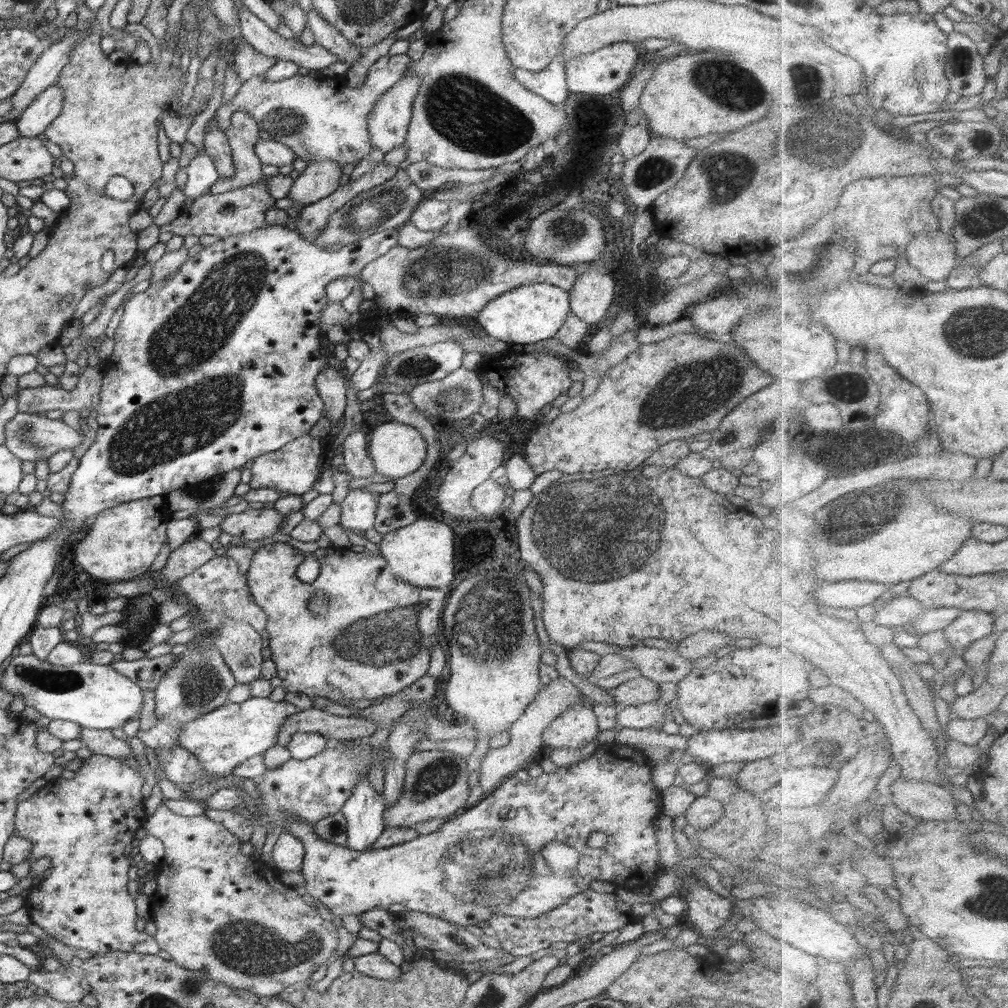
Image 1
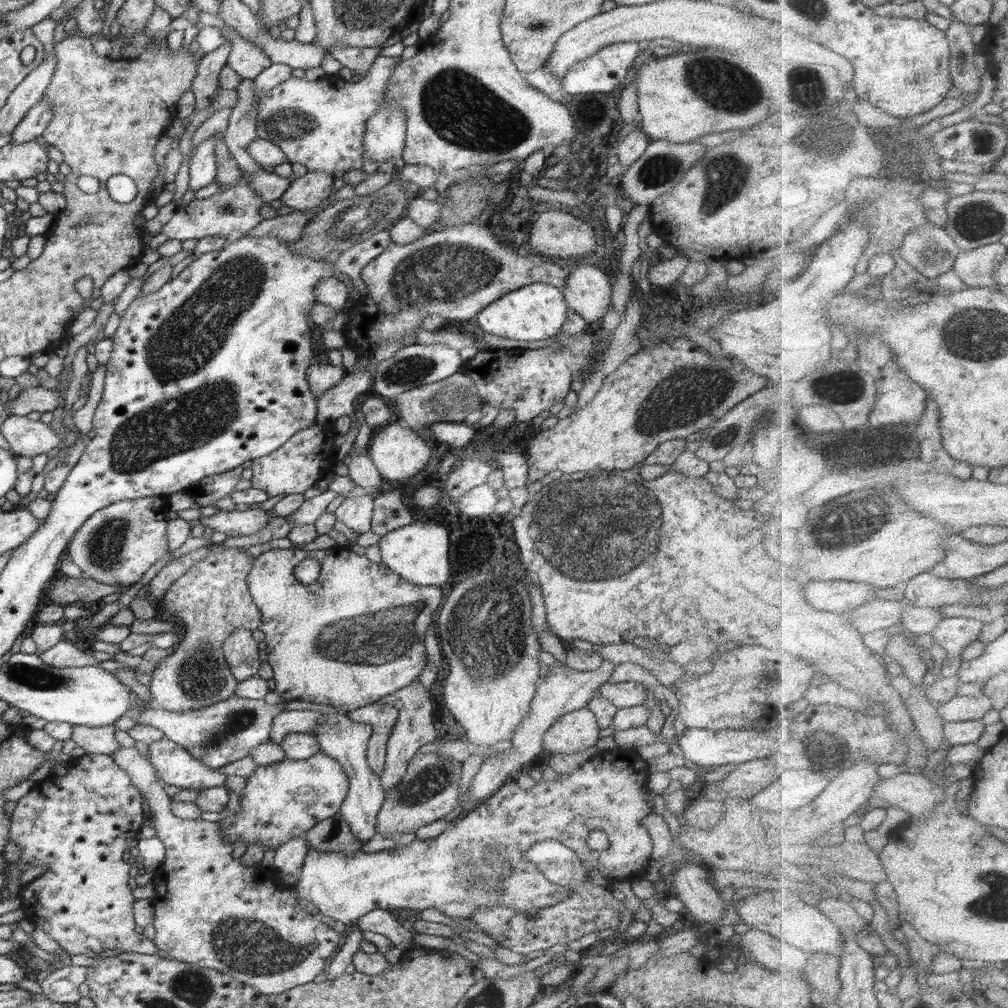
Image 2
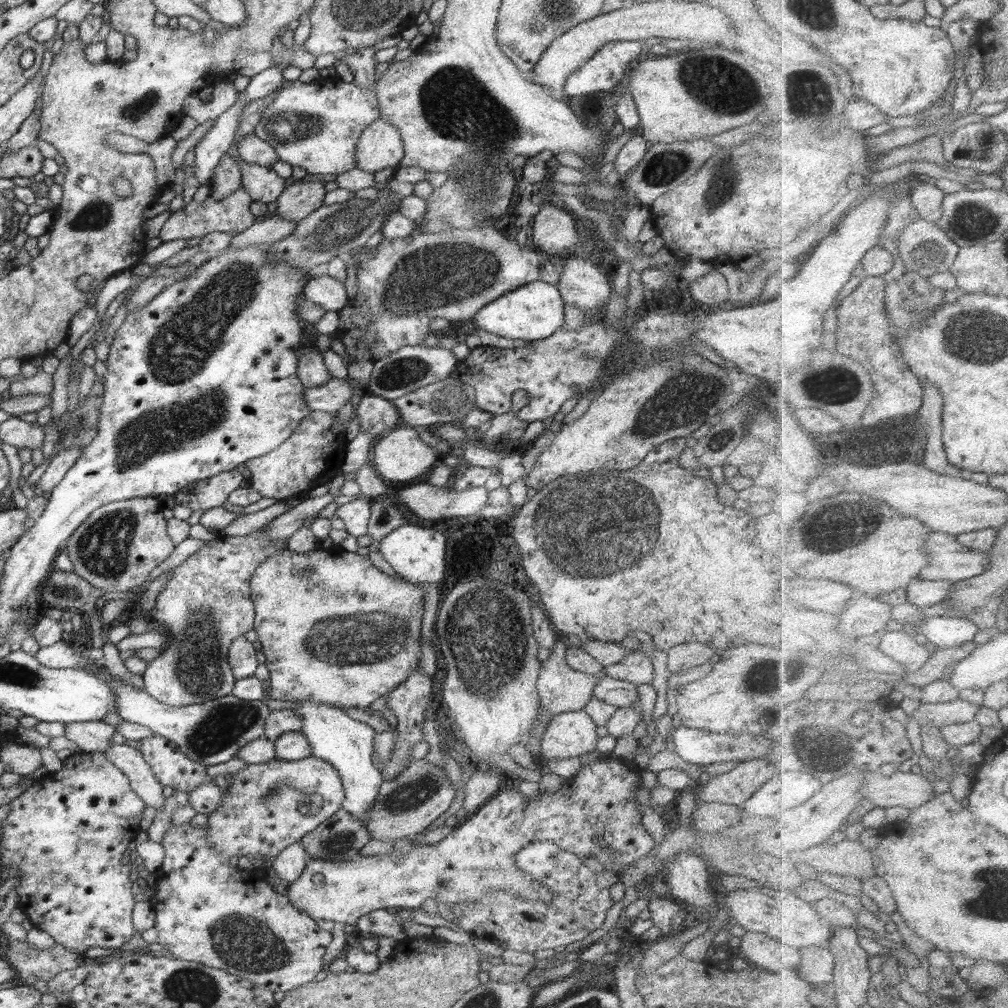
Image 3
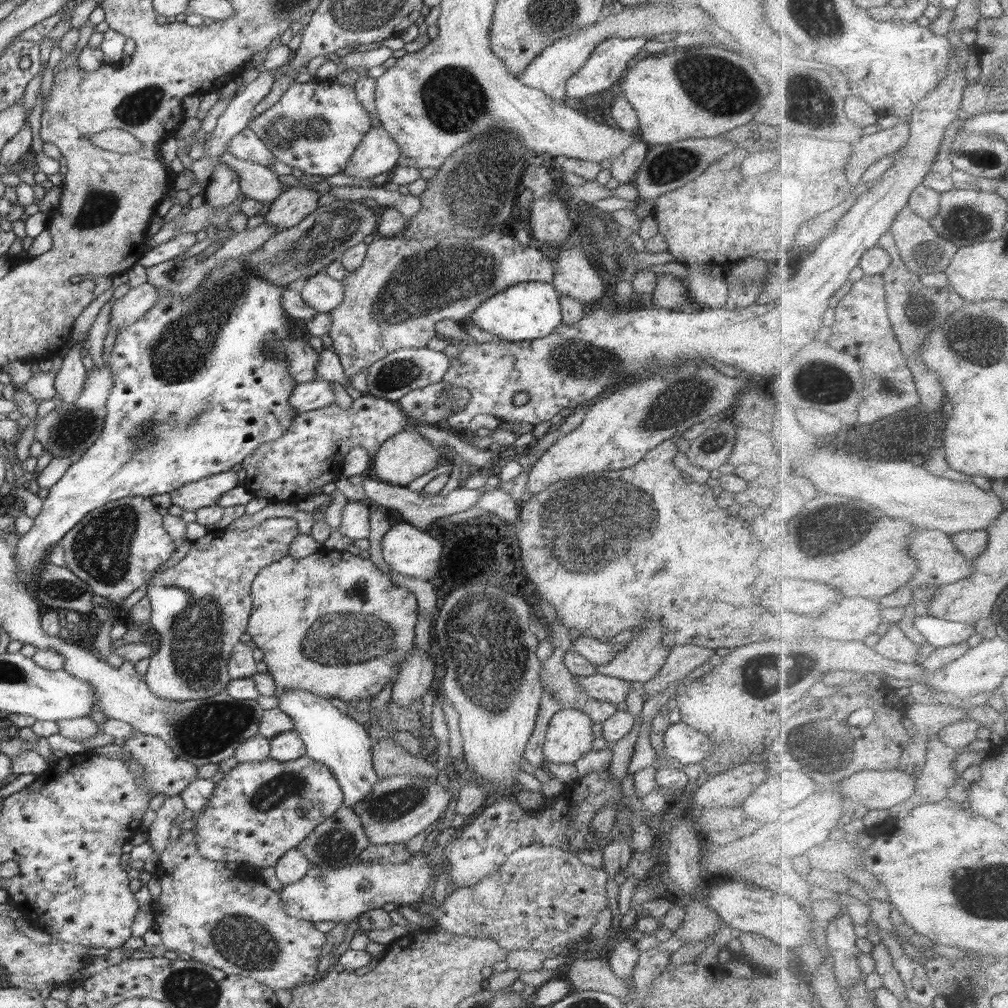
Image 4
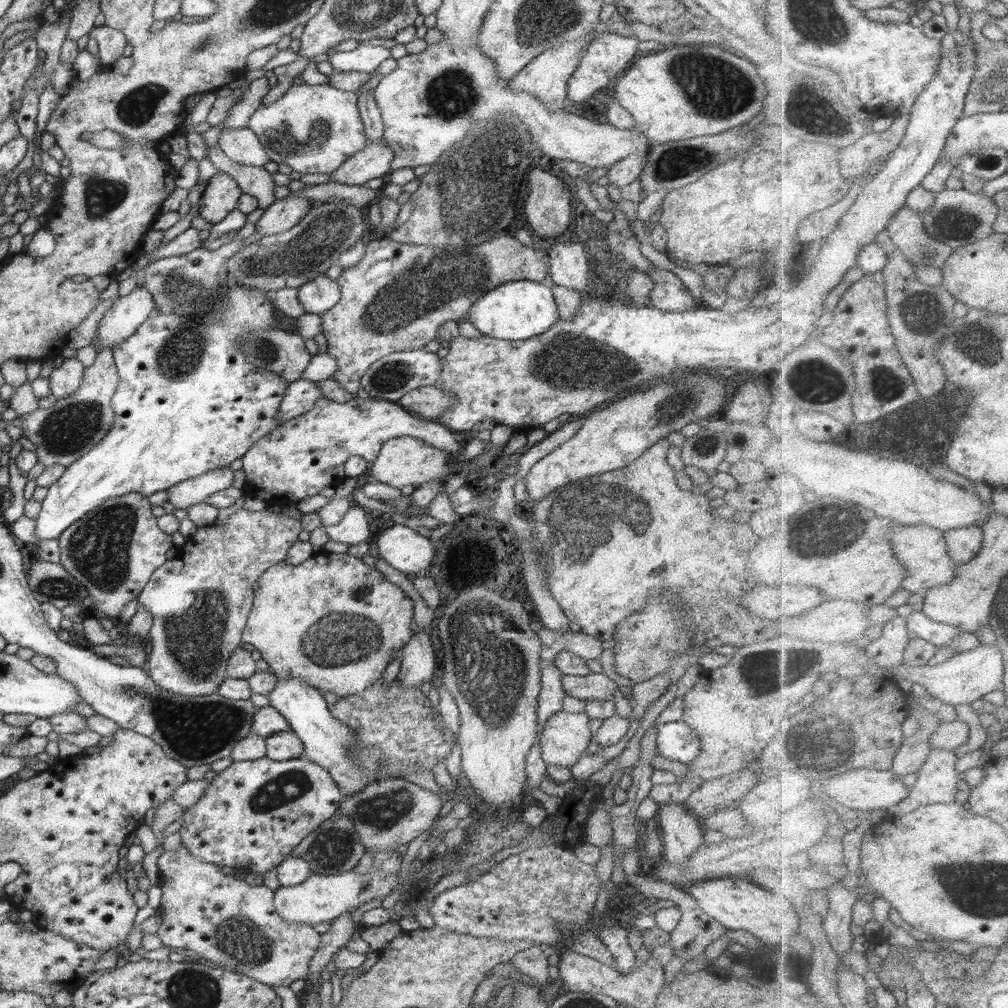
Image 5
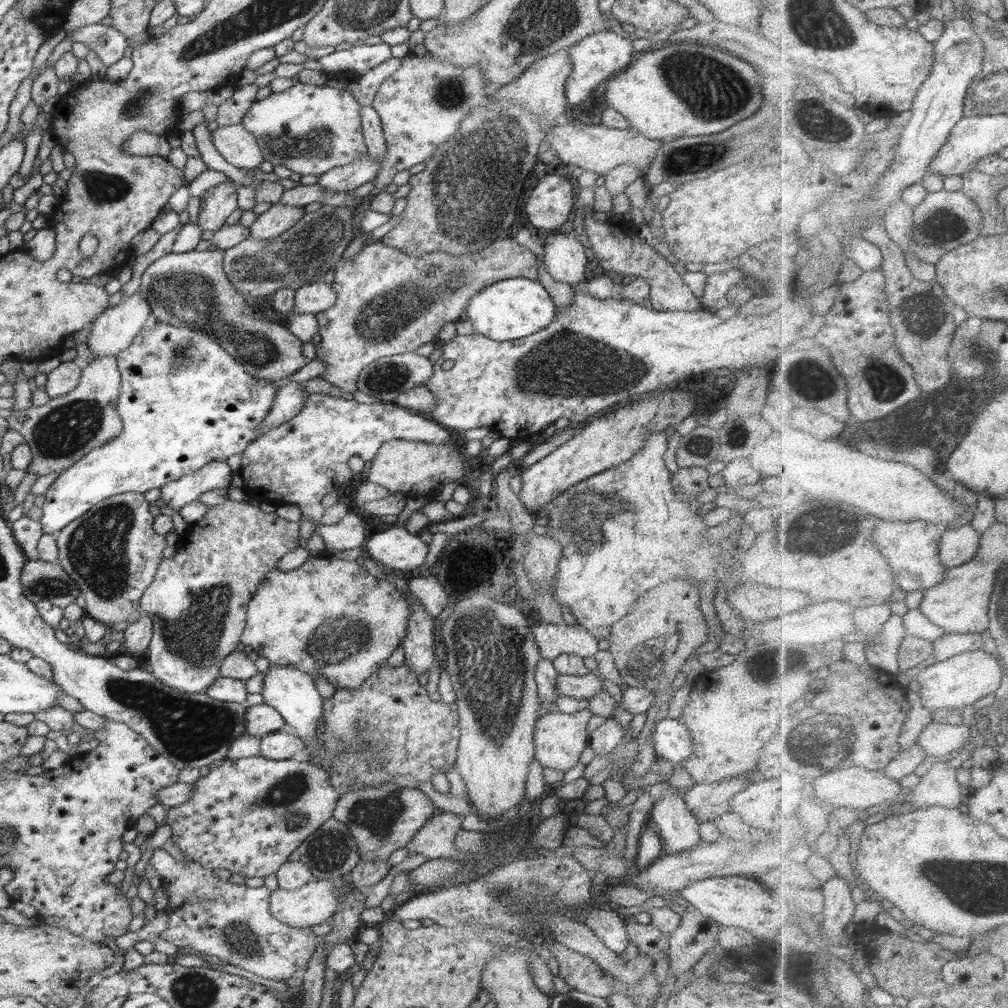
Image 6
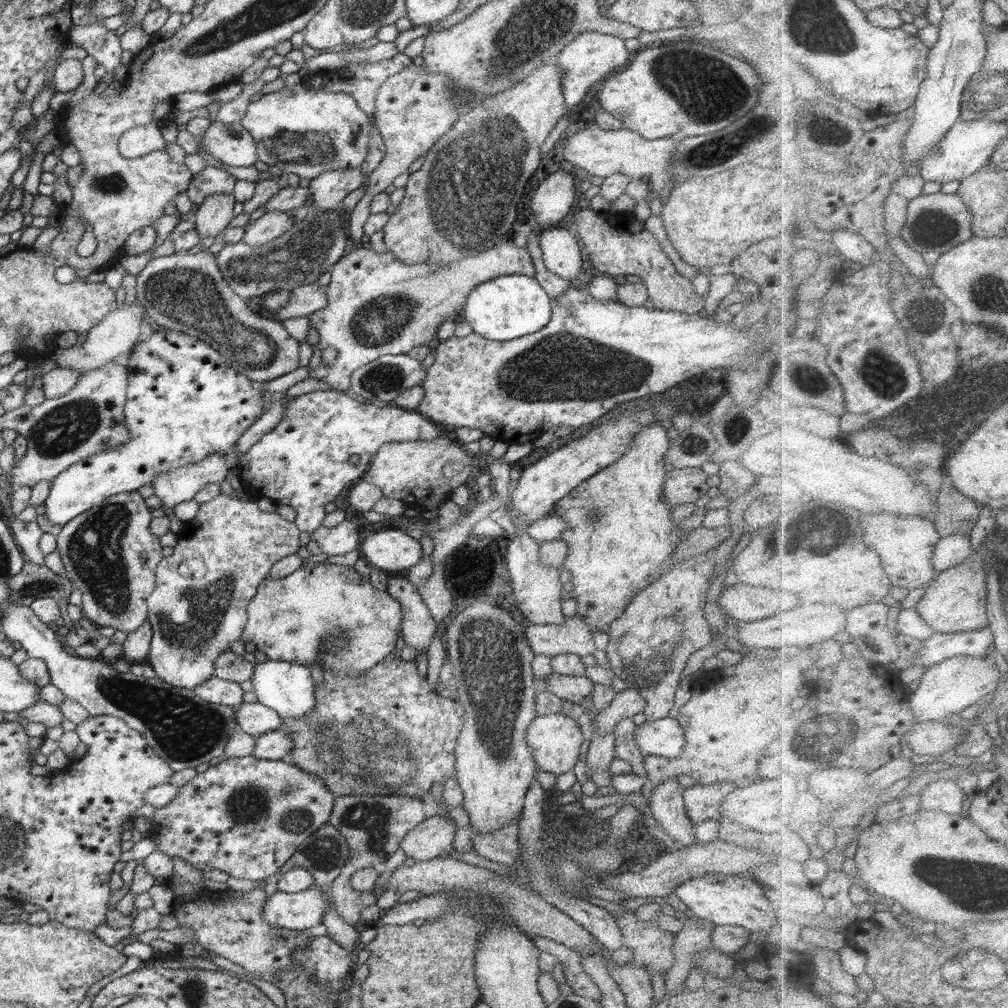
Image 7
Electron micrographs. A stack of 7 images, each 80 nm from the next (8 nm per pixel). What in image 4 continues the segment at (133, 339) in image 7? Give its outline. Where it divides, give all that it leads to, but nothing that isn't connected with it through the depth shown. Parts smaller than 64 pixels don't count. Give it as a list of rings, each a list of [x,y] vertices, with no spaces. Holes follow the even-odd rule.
[[[143,283],[131,288],[111,306],[109,326],[118,331],[138,322],[160,300],[160,292],[153,285]]]

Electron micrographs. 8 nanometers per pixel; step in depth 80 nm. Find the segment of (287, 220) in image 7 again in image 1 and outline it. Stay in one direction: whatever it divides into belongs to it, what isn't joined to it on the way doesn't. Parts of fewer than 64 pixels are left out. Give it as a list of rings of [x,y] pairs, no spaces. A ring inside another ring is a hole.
[[[333,160],[309,163],[292,183],[289,198],[304,206],[318,202],[340,186],[341,176],[342,166]]]

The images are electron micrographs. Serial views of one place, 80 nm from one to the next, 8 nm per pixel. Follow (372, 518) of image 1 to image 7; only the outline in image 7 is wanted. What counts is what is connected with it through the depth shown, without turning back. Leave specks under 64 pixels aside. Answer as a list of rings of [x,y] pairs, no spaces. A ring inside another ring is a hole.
[[[343,520],[336,527],[320,527],[312,532],[312,540],[320,545],[321,552],[328,556],[348,554],[360,546],[361,527],[351,521]]]

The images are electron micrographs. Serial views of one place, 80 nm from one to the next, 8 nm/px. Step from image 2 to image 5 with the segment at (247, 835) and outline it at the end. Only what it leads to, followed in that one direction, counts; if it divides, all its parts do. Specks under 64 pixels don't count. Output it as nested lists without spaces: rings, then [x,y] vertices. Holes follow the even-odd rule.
[[[266,756],[256,760],[233,761],[226,769],[216,773],[213,780],[206,785],[203,795],[192,806],[185,807],[185,811],[178,820],[182,823],[178,834],[180,834],[181,843],[185,846],[185,849],[196,858],[202,859],[202,862],[220,867],[231,866],[234,869],[246,868],[254,874],[264,874],[268,870],[274,870],[313,830],[316,830],[325,820],[336,814],[339,804],[345,798],[346,795],[340,793],[338,785],[334,782],[330,773],[319,764],[312,762],[310,759],[305,759],[304,756],[292,760],[283,760],[282,762],[272,760]]]

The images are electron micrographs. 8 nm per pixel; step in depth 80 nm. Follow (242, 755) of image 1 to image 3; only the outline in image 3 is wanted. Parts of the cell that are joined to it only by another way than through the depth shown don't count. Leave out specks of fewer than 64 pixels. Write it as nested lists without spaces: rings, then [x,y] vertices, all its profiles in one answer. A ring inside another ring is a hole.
[[[80,661],[77,669],[85,670],[98,680],[105,680],[111,686],[113,694],[115,694],[115,712],[122,717],[122,720],[146,726],[155,735],[163,736],[174,743],[182,754],[206,767],[228,762],[231,758],[236,757],[238,750],[262,737],[266,717],[272,712],[264,704],[264,700],[242,700],[236,698],[232,693],[198,704],[170,706],[151,697],[145,688],[134,688],[134,686],[120,681],[118,677],[113,677],[108,670],[102,670],[92,661]]]

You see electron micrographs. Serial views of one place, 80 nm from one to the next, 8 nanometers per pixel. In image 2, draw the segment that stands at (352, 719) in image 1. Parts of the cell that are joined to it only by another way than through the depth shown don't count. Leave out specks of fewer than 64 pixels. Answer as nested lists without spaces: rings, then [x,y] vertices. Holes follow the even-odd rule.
[[[310,710],[284,711],[273,718],[270,738],[275,744],[282,744],[284,737],[290,733],[314,734],[315,728],[323,719],[323,714]]]

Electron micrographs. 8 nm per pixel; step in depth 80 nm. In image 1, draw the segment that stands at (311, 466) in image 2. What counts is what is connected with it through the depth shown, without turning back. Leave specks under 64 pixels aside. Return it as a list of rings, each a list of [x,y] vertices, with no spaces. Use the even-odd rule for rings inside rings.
[[[306,433],[285,444],[281,449],[250,461],[247,467],[252,472],[252,480],[249,483],[251,489],[268,488],[302,497],[318,481],[318,475],[320,475],[318,462],[320,457],[324,457],[329,450],[322,445],[323,439],[322,437],[314,438]]]

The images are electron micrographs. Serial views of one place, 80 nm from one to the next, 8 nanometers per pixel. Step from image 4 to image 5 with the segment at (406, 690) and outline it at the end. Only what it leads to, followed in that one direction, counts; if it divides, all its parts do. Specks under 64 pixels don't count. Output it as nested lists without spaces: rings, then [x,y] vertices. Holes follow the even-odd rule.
[[[414,625],[412,638],[401,649],[402,663],[397,678],[403,689],[420,688],[422,682],[430,682],[436,660],[429,632]]]

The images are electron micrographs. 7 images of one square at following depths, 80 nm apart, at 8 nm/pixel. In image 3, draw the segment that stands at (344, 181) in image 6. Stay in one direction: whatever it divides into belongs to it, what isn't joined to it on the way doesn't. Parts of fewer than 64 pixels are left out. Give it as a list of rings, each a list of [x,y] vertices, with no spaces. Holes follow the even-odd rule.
[[[378,118],[360,135],[356,145],[355,166],[374,175],[388,166],[396,169],[404,153],[398,127]]]

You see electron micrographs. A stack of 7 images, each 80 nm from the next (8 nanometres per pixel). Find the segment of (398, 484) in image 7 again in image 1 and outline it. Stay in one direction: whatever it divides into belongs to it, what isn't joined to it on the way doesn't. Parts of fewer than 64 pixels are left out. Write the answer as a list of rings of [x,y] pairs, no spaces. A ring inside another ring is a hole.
[[[388,421],[376,426],[367,435],[367,451],[377,473],[394,479],[409,479],[424,465],[428,453],[427,442],[422,433],[406,421]]]

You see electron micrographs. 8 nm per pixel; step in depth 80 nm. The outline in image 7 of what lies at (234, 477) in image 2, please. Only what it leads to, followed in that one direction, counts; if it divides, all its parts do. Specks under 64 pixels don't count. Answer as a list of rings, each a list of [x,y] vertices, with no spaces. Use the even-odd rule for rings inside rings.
[[[212,454],[198,464],[168,470],[168,472],[154,477],[154,484],[152,484],[154,496],[171,509],[178,504],[188,502],[204,486],[220,484],[221,481],[226,480],[229,469],[225,461],[225,455]]]

